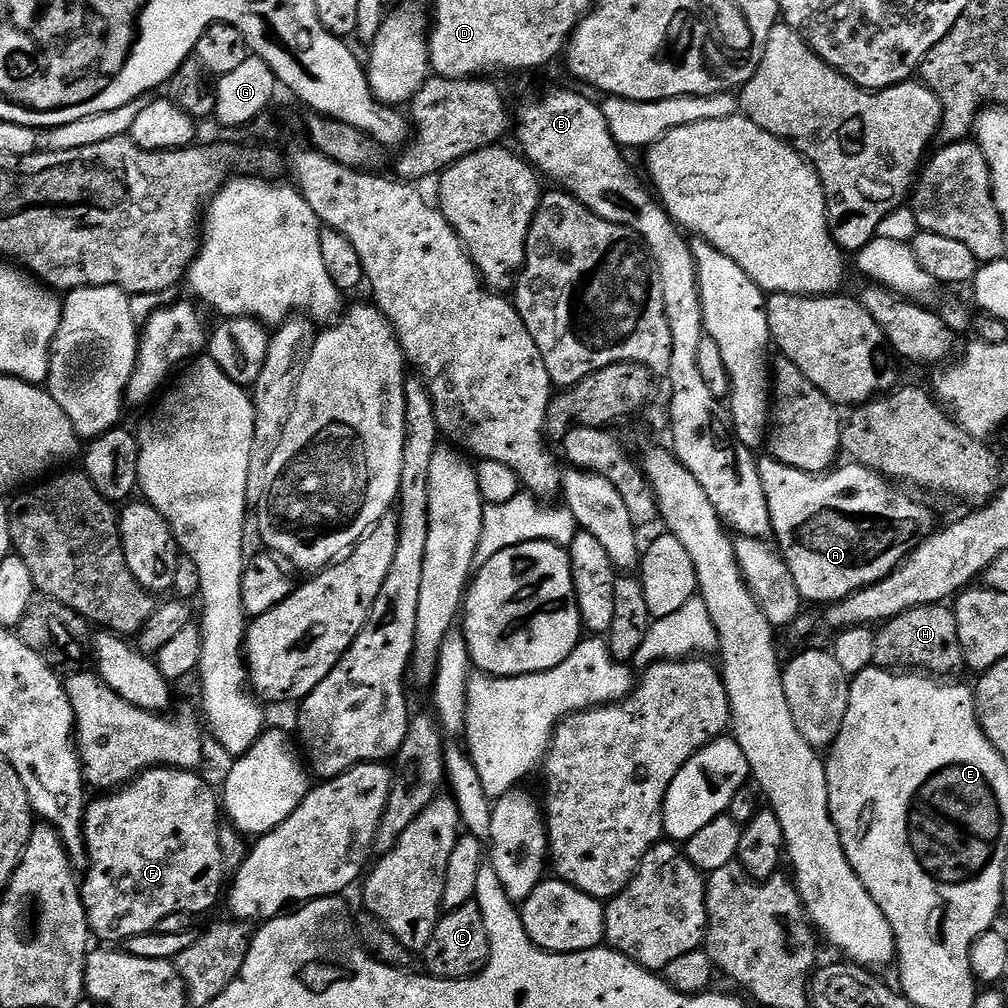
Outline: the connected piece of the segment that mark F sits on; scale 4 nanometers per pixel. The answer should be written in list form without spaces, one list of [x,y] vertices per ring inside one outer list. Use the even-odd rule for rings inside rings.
[[[146,768],[135,780],[129,780],[127,784],[100,794],[96,801],[89,803],[84,810],[84,850],[86,853],[86,869],[88,873],[82,876],[80,884],[80,897],[86,910],[88,919],[88,931],[93,937],[96,936],[100,942],[123,942],[132,936],[155,932],[160,927],[162,918],[170,918],[170,914],[187,912],[208,912],[216,904],[216,899],[221,899],[222,889],[226,884],[224,872],[224,851],[220,849],[220,829],[222,827],[222,808],[218,803],[218,796],[212,793],[212,788],[200,777],[201,773],[196,770],[185,770],[183,768]]]

